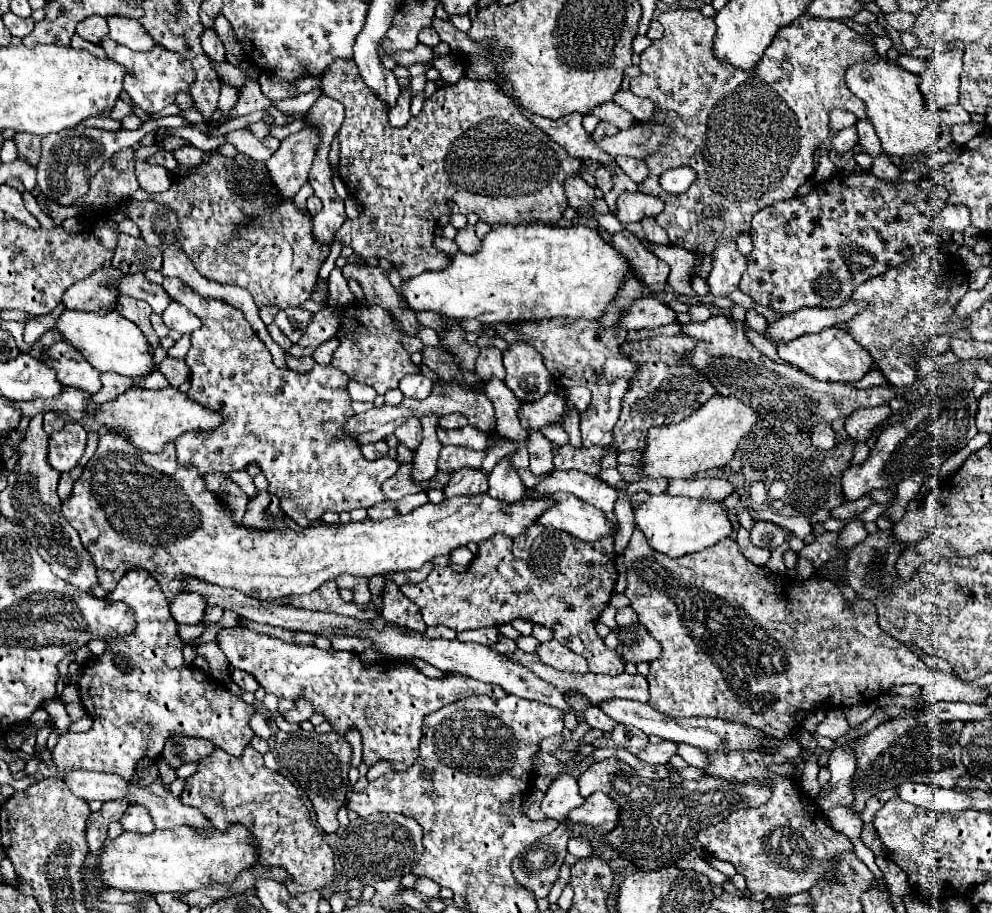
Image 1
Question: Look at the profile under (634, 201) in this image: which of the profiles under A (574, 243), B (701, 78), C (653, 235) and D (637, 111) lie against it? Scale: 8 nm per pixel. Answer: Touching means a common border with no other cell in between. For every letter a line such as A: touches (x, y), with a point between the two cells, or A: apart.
A: apart
B: touches (657, 197)
C: touches (647, 217)
D: apart

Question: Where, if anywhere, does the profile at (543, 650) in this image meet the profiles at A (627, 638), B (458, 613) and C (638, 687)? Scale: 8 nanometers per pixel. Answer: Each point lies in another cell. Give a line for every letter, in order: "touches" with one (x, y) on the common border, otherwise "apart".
A: apart
B: touches (573, 651)
C: touches (558, 669)

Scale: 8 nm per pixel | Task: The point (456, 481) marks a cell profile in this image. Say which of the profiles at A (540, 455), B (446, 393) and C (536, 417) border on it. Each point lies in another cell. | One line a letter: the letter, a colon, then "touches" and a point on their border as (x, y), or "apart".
A: apart
B: apart
C: apart

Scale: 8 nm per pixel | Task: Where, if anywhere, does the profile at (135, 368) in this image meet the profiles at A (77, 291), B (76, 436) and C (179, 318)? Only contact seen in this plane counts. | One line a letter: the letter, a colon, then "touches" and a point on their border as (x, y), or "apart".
A: touches (90, 311)
B: apart
C: apart

